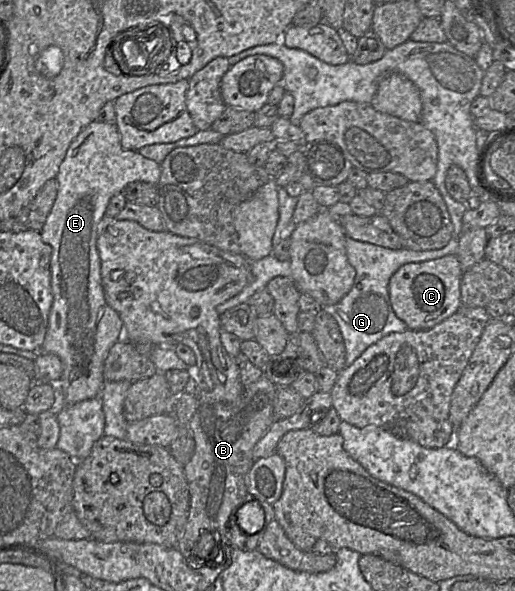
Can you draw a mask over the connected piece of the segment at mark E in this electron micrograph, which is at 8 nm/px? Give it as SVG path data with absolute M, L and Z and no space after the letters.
M93 121L88 124L71 142L66 155L59 166L59 171L55 177L58 183L57 196L54 204L46 218L46 221L40 230L40 235L44 243L52 248L51 256L51 289L53 294L53 302L49 313L48 327L45 339L40 350L40 353L54 354L58 356L63 365L63 371L60 378L55 382L49 382L53 385L56 396L55 411L61 410L64 407L76 404L78 402L92 399L99 396L99 393L104 384L103 367L104 362L110 348L119 340L123 338L123 322L118 313L113 310L105 300L105 294L102 286L101 279L101 261L97 249L98 227L101 220L106 215L106 209L110 199L122 192L126 185L134 181L148 182L157 184L161 176L161 165L151 159L142 156L138 151L126 150L122 147L120 141L120 134L115 123L104 123L100 121Z

